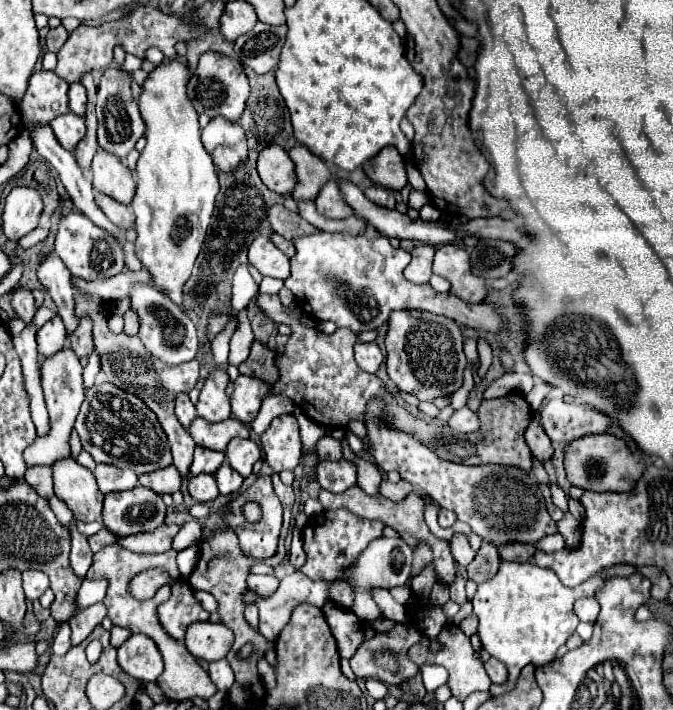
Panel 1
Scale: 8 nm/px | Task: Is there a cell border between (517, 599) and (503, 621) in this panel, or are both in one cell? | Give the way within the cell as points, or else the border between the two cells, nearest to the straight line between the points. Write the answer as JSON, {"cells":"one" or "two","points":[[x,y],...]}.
{"cells":"one","points":[[506,623]]}

